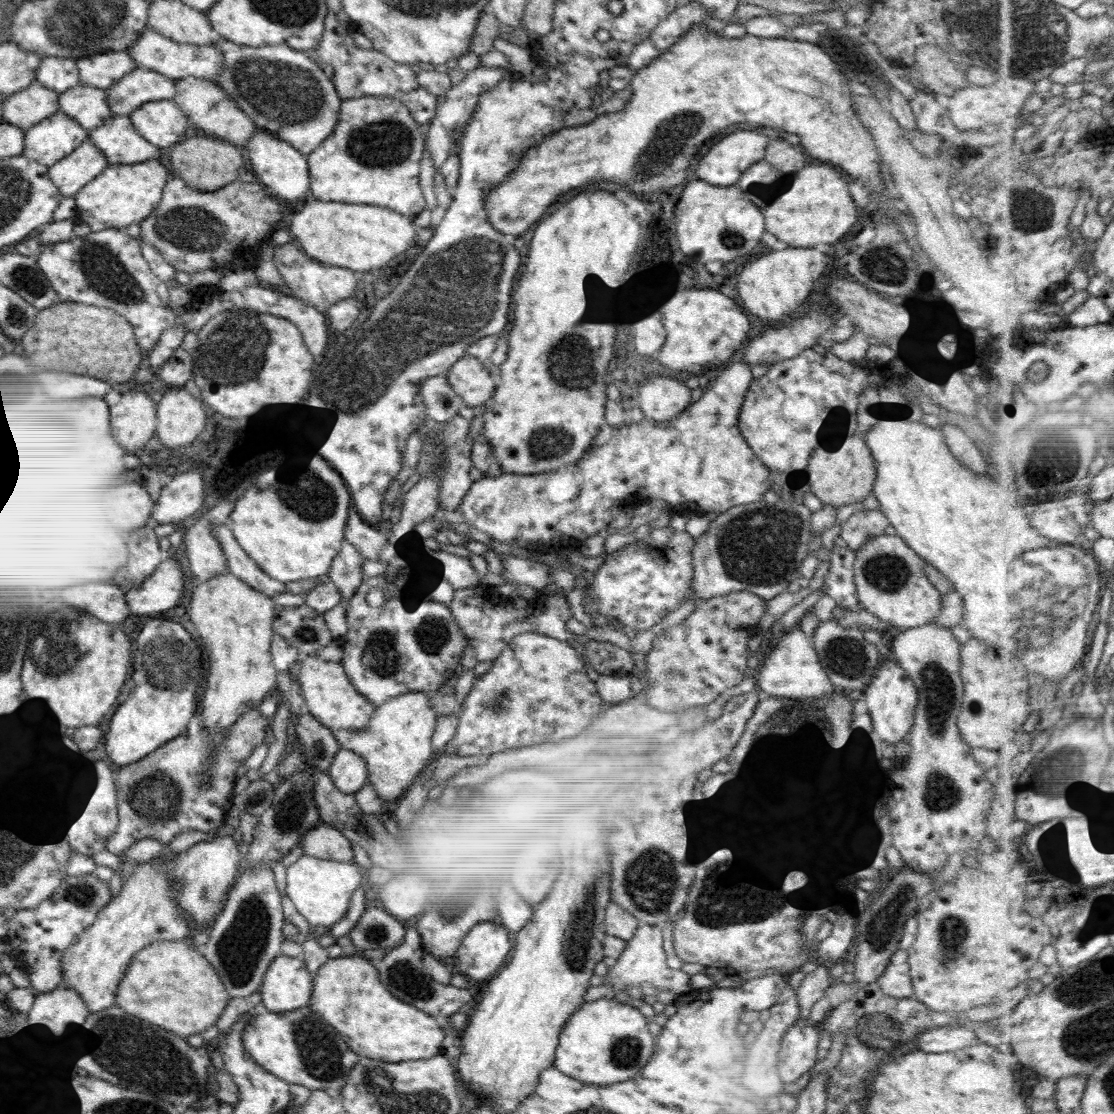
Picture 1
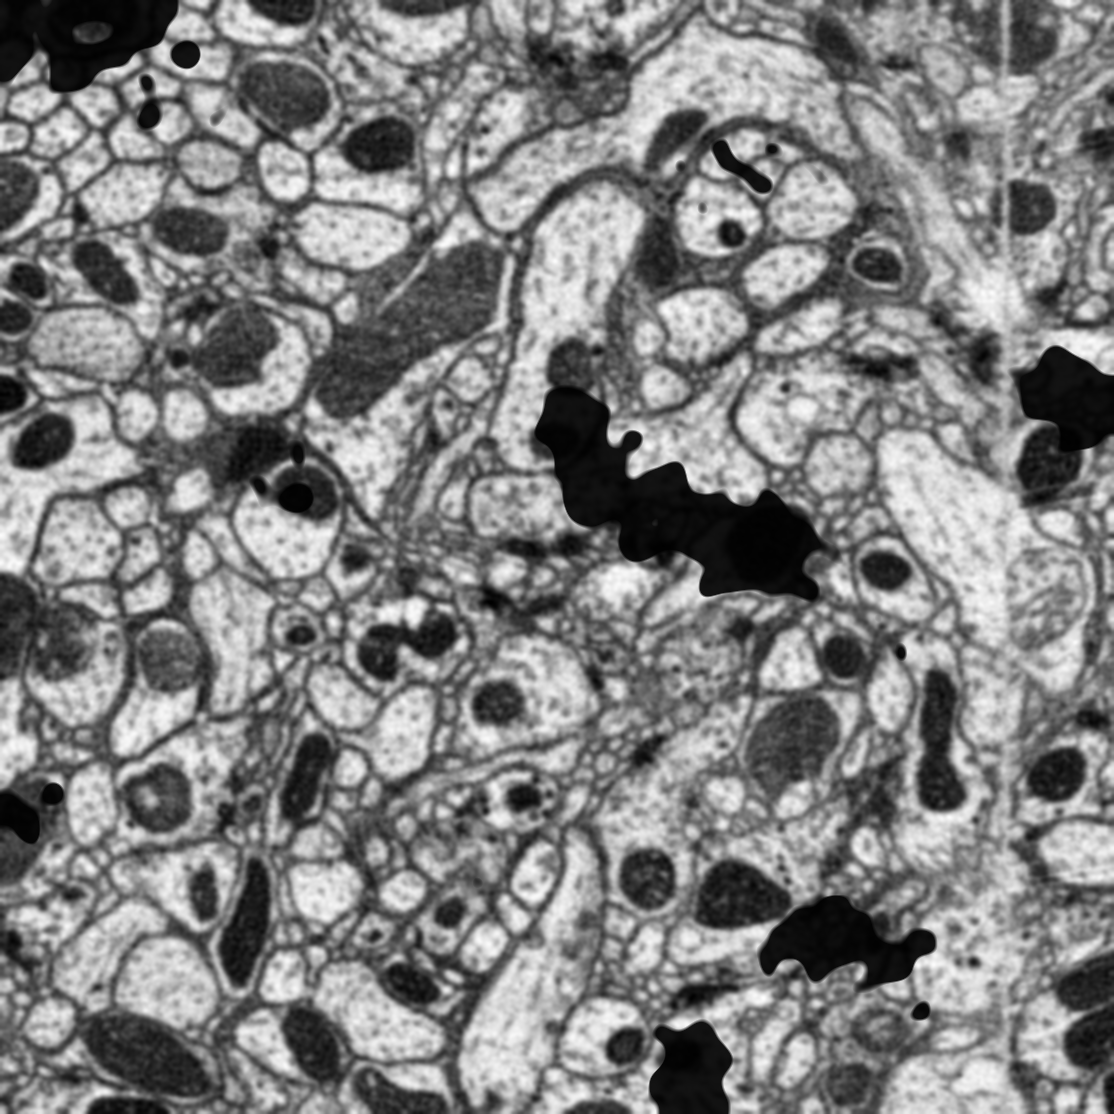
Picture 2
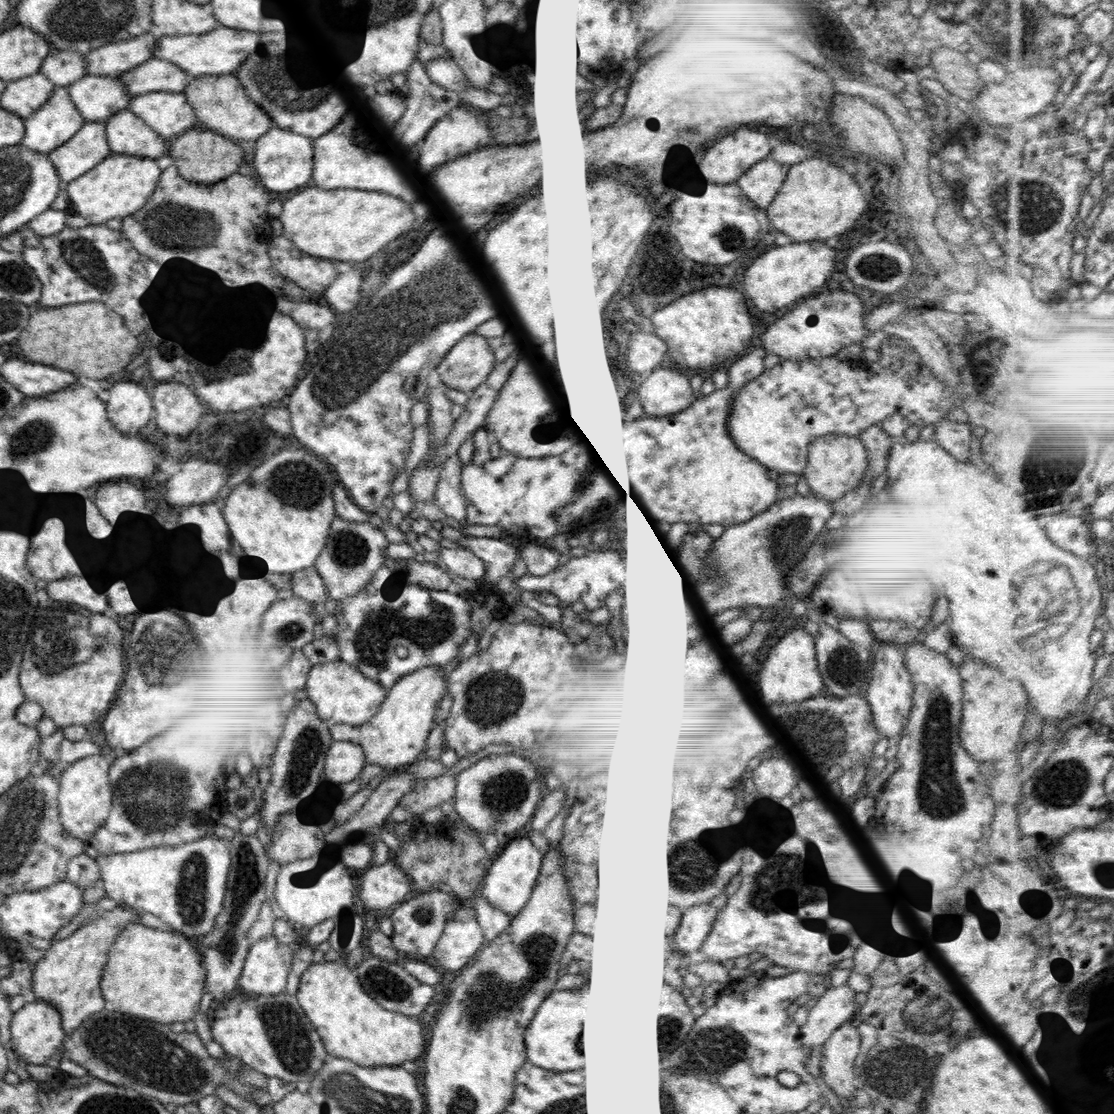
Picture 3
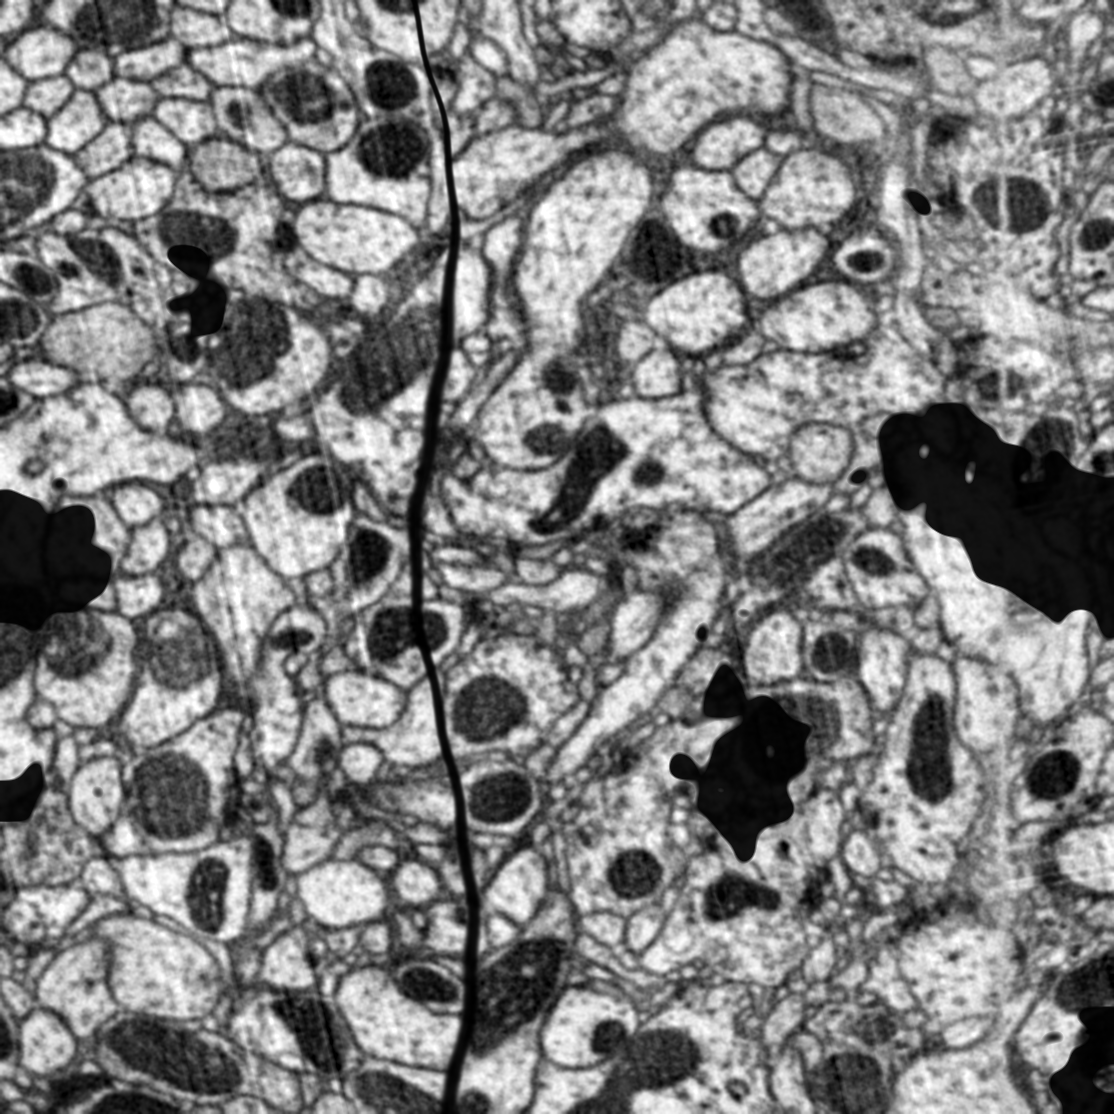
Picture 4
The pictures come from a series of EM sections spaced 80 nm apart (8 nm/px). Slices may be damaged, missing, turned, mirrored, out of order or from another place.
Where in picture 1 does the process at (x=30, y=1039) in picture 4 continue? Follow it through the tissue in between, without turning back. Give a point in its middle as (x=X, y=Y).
(x=56, y=1014)

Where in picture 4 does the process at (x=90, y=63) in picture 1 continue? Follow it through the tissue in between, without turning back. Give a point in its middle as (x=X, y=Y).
(x=144, y=64)

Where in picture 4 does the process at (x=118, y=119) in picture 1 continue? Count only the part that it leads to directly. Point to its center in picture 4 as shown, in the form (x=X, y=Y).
(x=153, y=140)

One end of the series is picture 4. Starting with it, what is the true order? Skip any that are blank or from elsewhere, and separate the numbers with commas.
4, 3, 2, 1

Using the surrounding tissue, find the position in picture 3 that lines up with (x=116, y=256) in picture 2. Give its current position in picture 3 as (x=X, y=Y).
(x=105, y=252)

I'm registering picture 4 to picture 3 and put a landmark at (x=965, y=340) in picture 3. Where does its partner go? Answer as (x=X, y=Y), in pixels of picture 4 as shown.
(x=955, y=337)

